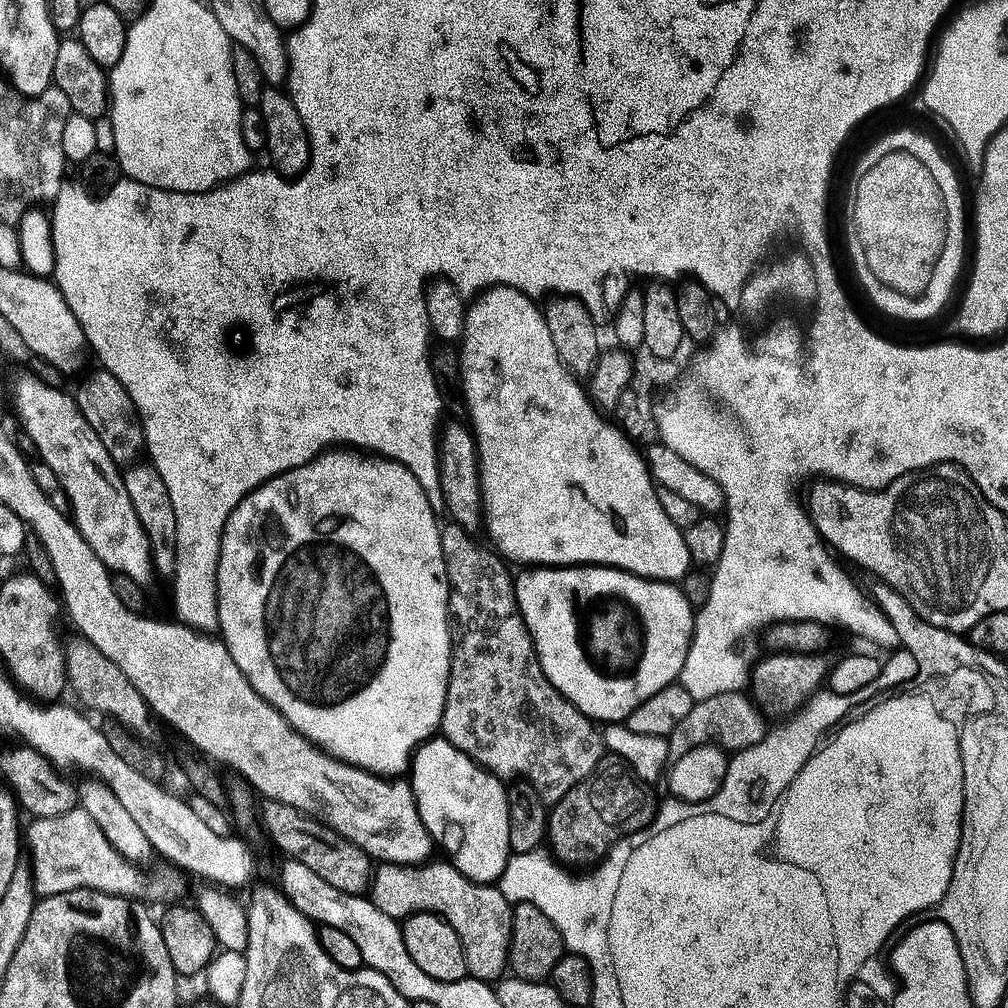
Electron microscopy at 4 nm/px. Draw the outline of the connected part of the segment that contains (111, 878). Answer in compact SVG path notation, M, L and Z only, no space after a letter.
M76 807L61 817L37 819L32 829L27 829L26 840L32 843L32 864L30 872L35 879L37 897L57 896L73 892L81 886L95 886L97 889L120 894L124 889L124 872L119 868L114 846L100 832L100 827L84 812Z

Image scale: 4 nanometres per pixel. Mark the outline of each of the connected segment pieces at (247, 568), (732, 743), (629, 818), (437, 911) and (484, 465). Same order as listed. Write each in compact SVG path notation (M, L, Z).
M329 450L306 466L276 476L264 483L258 490L254 490L241 502L238 510L234 510L234 514L230 514L230 518L226 522L226 530L222 534L222 550L220 551L220 565L218 566L219 635L228 648L228 653L234 658L238 670L242 670L242 674L248 679L250 686L254 686L254 690L258 694L262 694L262 698L266 698L266 702L270 702L270 706L277 708L288 719L293 730L305 736L311 744L323 748L329 756L341 760L344 764L361 768L385 778L400 778L409 771L412 757L415 756L417 748L421 744L427 744L440 732L442 714L446 710L446 694L448 693L448 679L450 678L450 666L452 665L452 625L448 615L448 575L446 574L446 562L442 554L442 538L440 537L442 524L436 521L436 512L437 509L428 500L428 495L422 490L418 478L414 478L414 474L410 474L410 470L398 461L369 458L367 455L357 454L352 450Z
M743 691L722 694L715 698L697 701L694 710L674 730L668 741L671 746L671 758L678 761L690 754L691 750L701 748L708 743L714 743L724 751L735 754L750 746L756 746L765 740L770 731L766 724L767 717L760 706Z
M609 755L562 802L551 809L548 817L547 843L561 865L595 866L608 857L608 851L620 840L639 832L648 832L658 820L658 800L651 796L649 785L636 777L624 761Z
M450 862L436 864L386 864L375 869L370 899L382 914L403 922L409 916L429 912L454 926L466 950L468 975L473 980L496 982L509 971L514 905L502 895L499 887L479 884L466 878Z
M490 288L481 292L471 301L464 339L459 345L460 381L464 400L468 403L468 416L472 435L480 458L481 498L484 500L483 521L486 532L492 538L495 551L505 561L520 566L543 566L545 568L567 568L569 566L603 566L621 568L643 580L662 580L665 582L684 582L688 571L694 568L690 550L686 550L686 538L678 525L666 514L659 501L658 485L648 471L648 463L642 452L631 444L629 433L617 426L603 411L595 406L585 385L568 371L550 338L550 326L546 322L541 305L533 297L522 294L513 288Z

